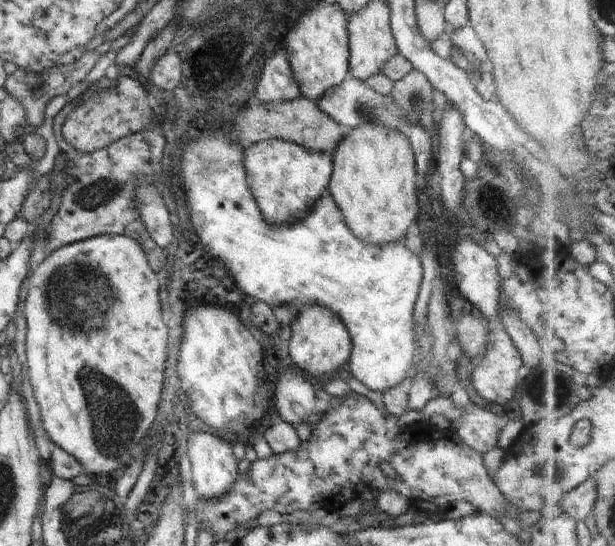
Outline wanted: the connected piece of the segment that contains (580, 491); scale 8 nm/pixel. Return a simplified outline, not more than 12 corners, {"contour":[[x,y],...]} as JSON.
{"contour":[[594,478],[571,490],[558,512],[582,526],[595,512],[598,499]]}

